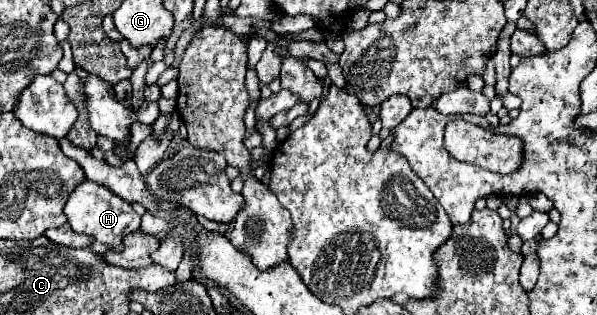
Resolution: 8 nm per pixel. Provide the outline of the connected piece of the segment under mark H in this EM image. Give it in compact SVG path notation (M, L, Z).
M88 179L74 189L74 193L70 195L64 207L64 213L76 233L84 233L94 239L90 247L100 255L104 255L108 249L122 251L124 237L140 229L140 215L128 203L122 203L122 199L118 199L116 195L110 195L106 187L98 187L96 183L90 183Z

